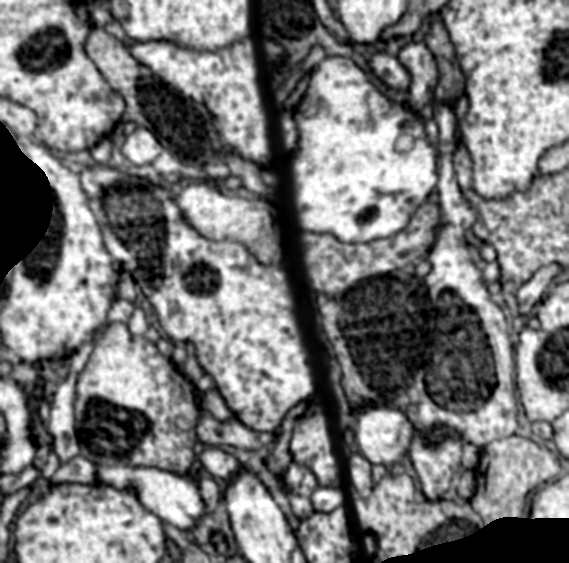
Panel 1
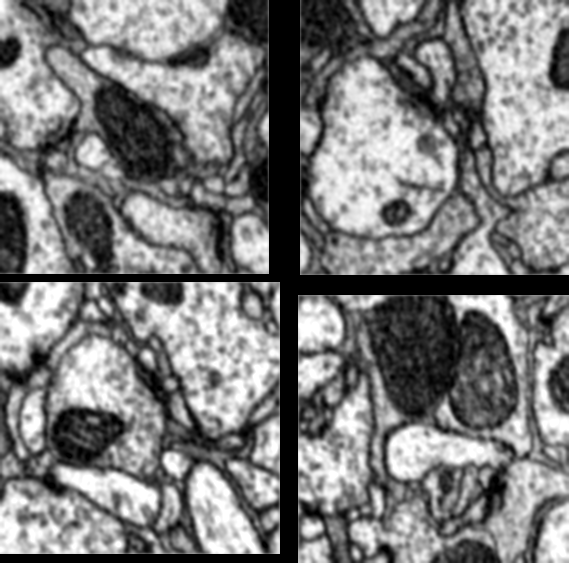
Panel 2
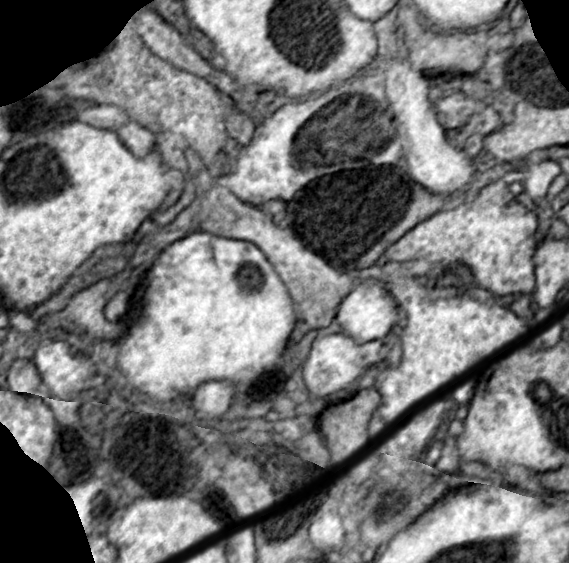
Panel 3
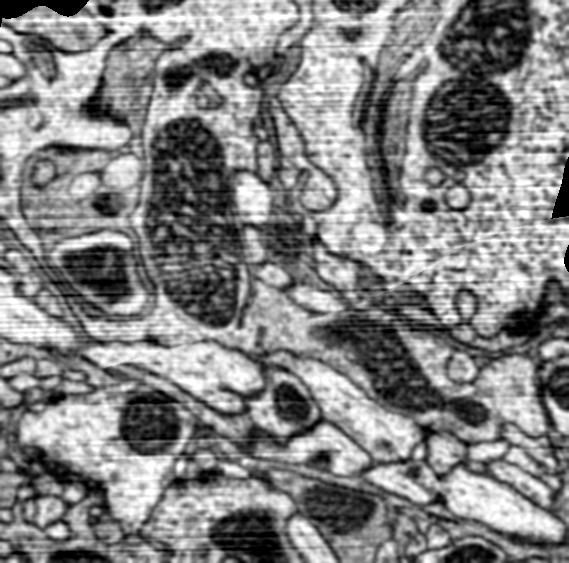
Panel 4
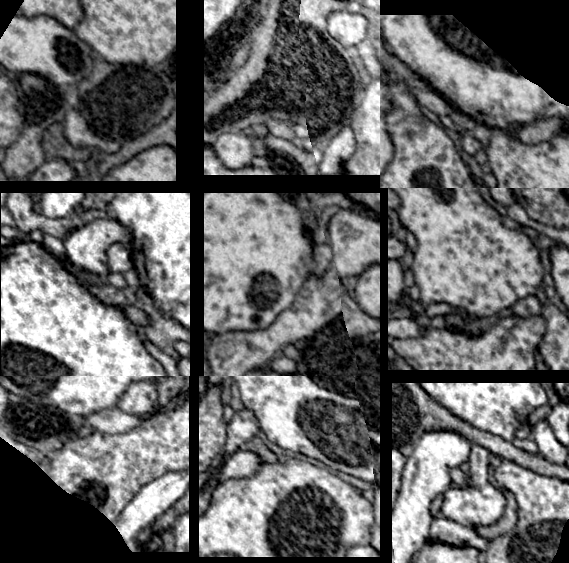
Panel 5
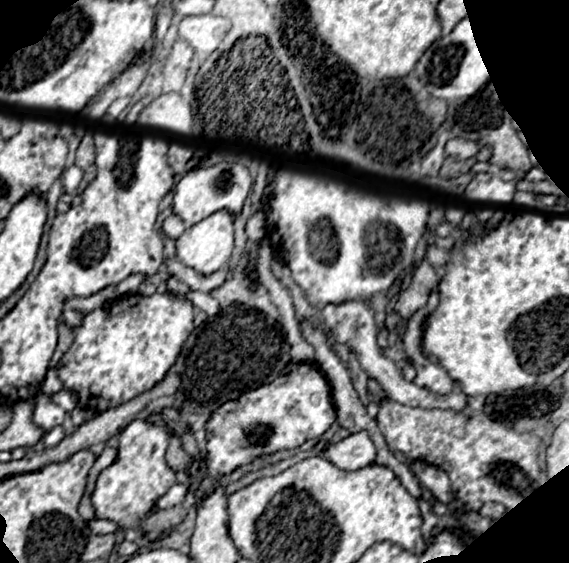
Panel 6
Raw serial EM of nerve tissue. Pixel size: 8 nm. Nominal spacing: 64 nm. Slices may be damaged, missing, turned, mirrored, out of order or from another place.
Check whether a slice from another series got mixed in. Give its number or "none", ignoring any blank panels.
4

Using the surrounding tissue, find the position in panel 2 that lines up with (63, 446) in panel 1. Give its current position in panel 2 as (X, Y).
(34, 448)

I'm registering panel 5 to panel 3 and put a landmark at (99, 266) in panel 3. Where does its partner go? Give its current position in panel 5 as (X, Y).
(100, 295)

